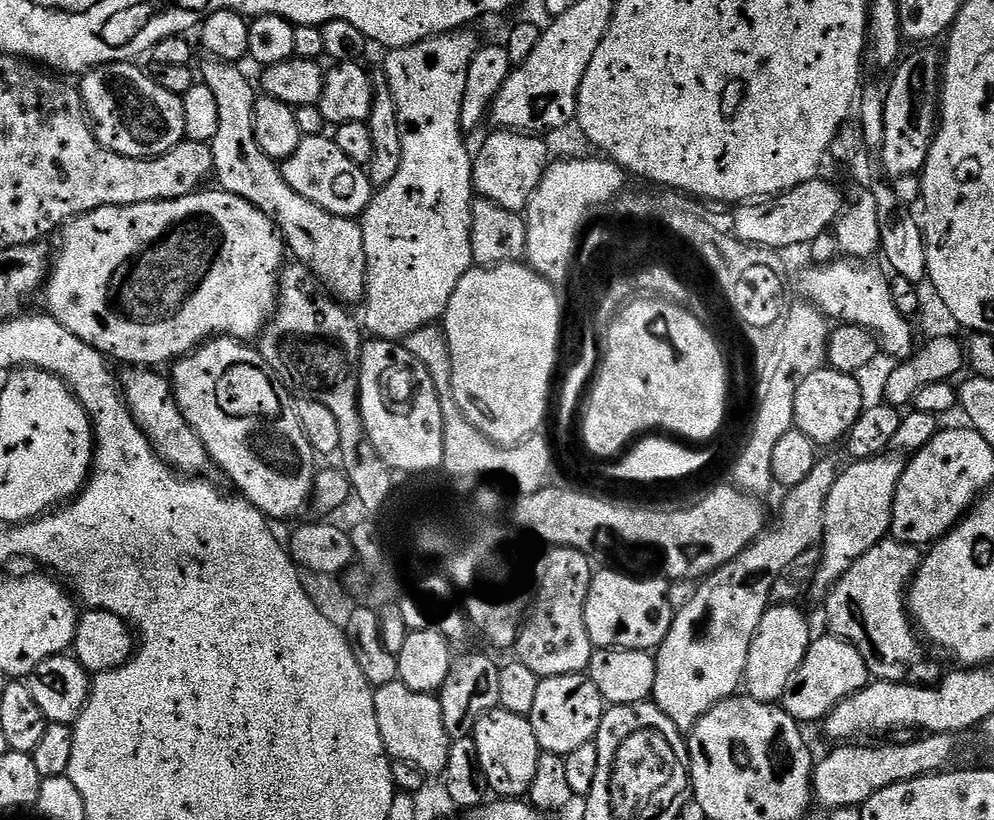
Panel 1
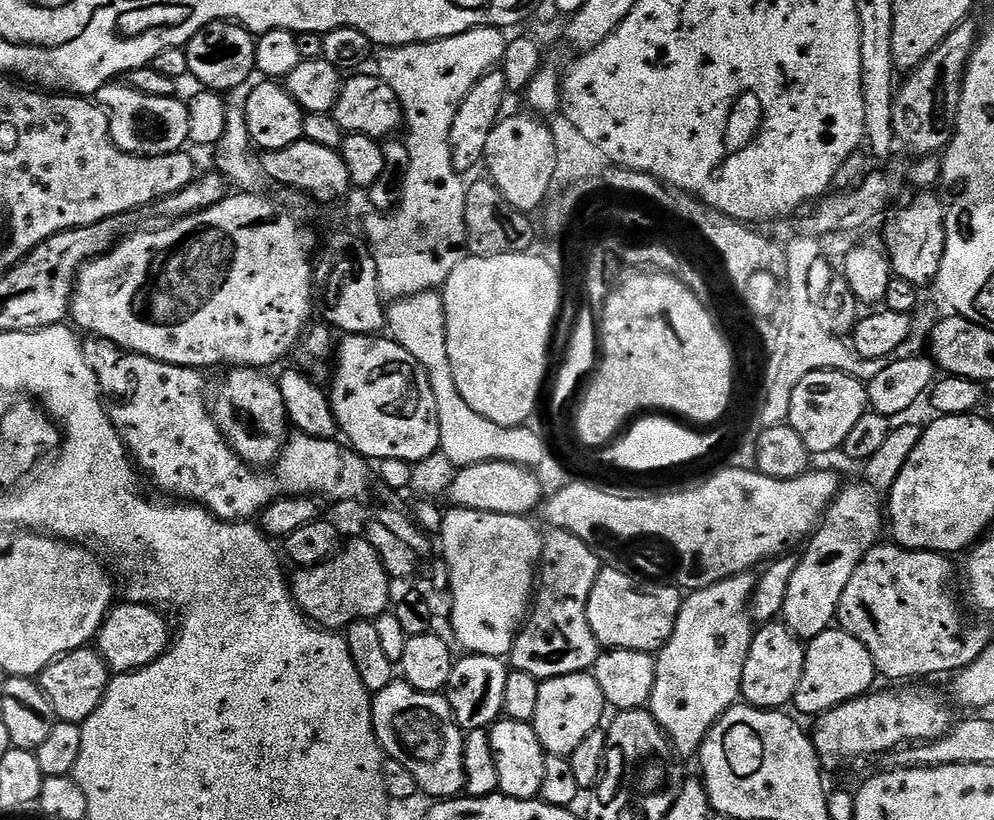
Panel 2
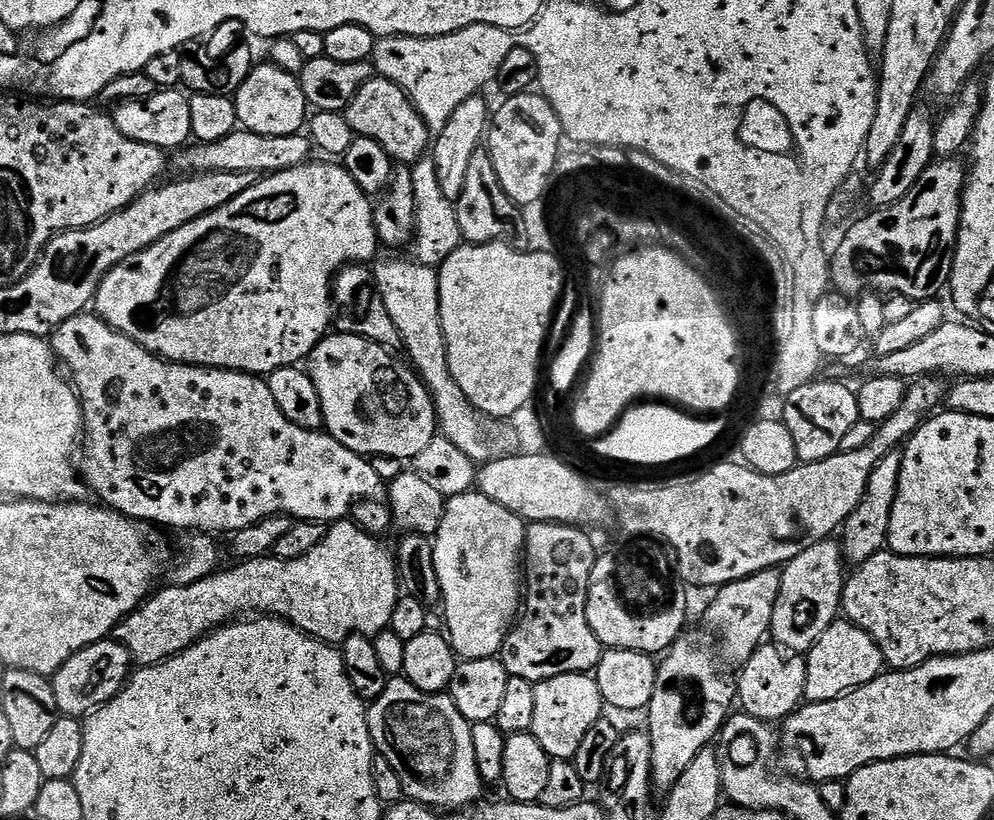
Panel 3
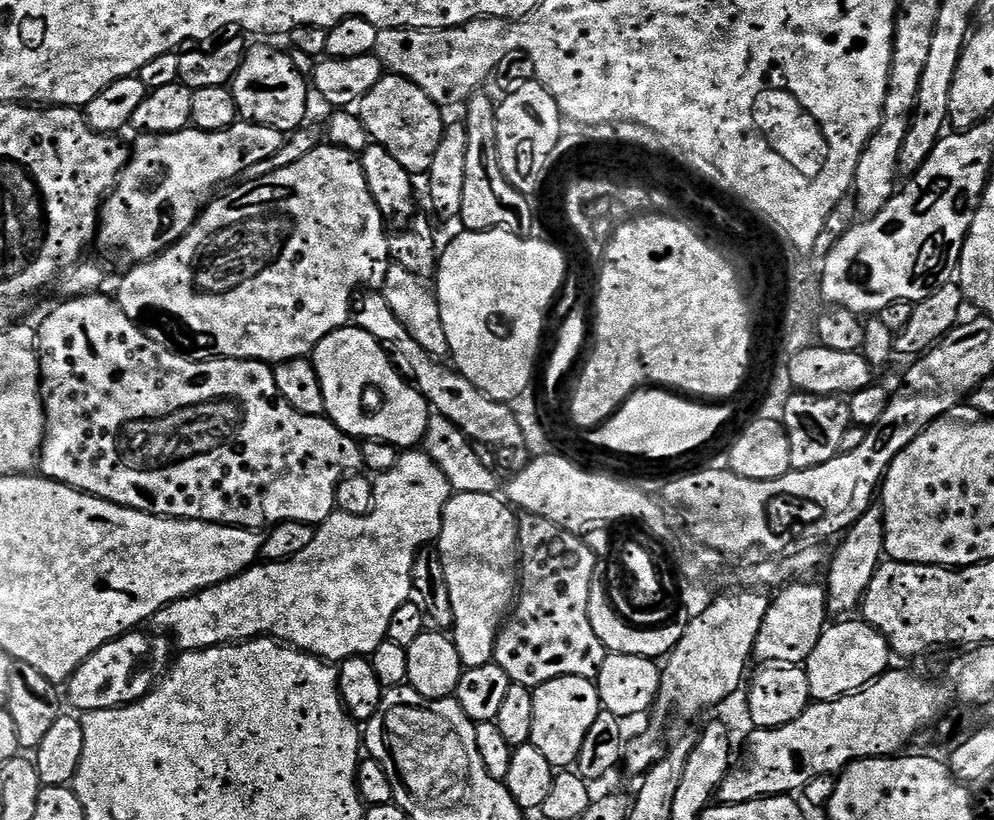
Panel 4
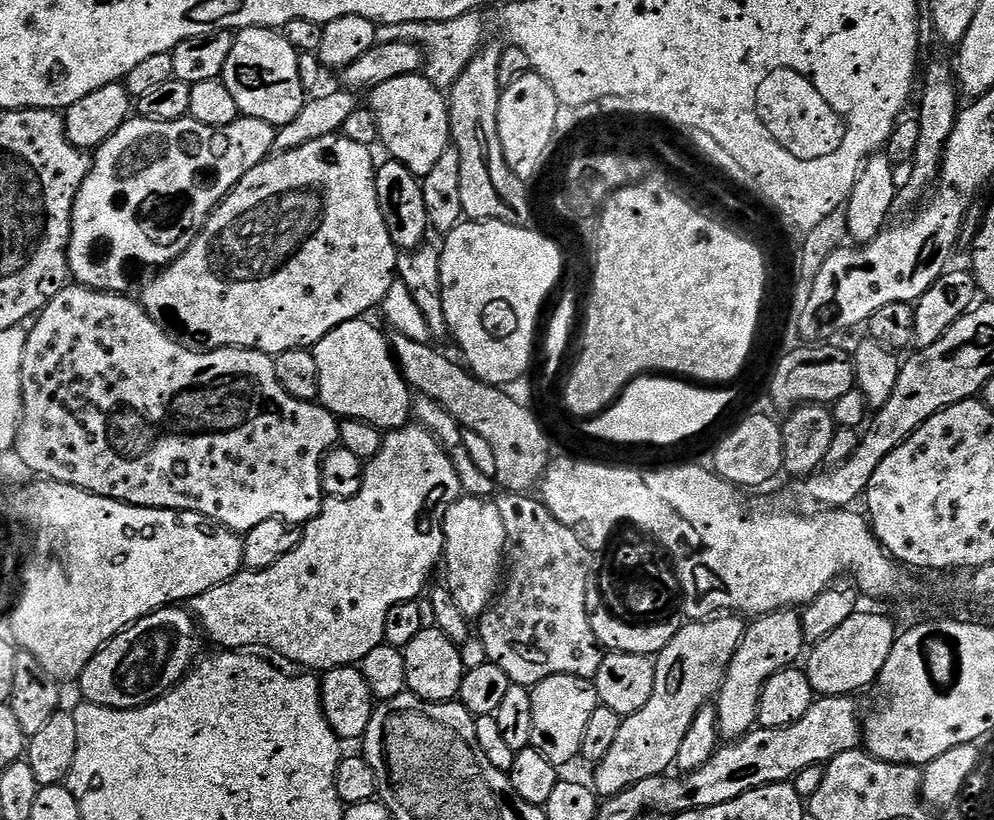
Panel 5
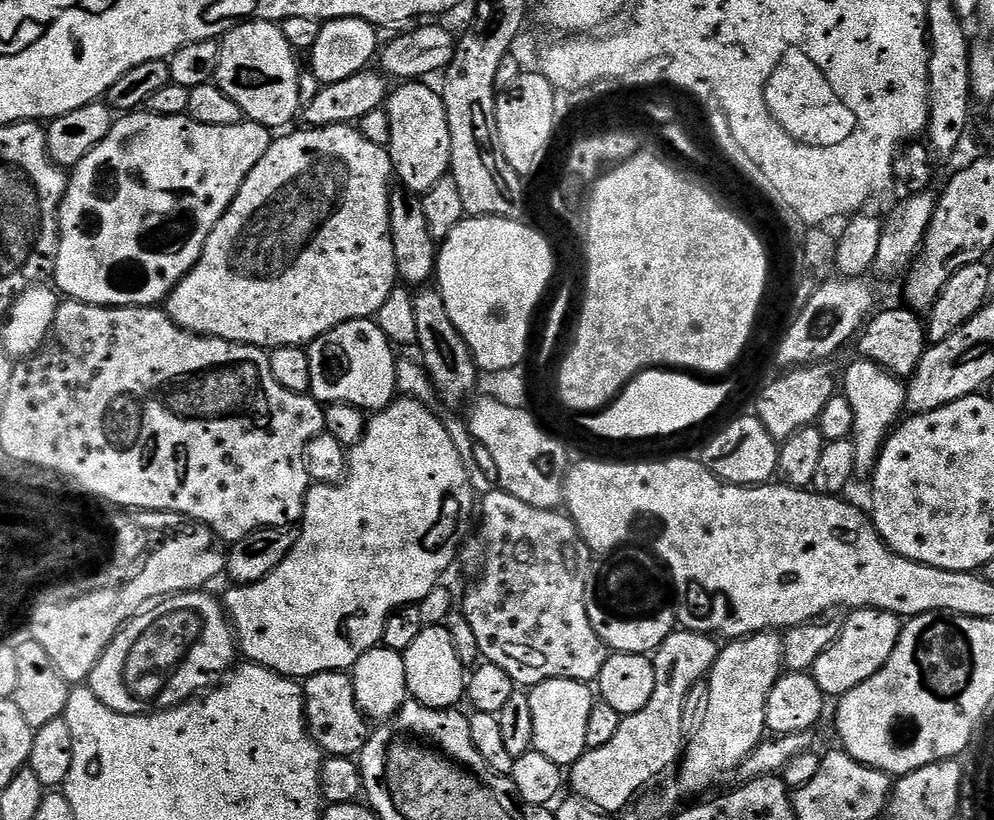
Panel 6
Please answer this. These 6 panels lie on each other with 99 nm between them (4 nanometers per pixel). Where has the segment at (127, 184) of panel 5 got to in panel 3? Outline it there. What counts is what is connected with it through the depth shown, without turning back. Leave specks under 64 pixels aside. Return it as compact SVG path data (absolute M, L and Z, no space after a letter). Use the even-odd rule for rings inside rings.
M243 130L231 132L229 136L213 144L195 147L189 147L183 153L183 155L185 154L184 164L188 167L185 169L192 172L250 170L257 174L271 174L273 172L281 172L284 168L297 168L299 164L305 163L311 157L308 156L311 152L314 152L309 137L304 134L263 136L262 134L254 134L253 132L245 132Z

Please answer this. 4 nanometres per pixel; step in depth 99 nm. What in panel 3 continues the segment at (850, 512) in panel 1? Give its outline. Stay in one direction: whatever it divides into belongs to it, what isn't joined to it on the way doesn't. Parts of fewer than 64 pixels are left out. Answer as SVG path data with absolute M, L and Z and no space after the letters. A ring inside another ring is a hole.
M835 539L820 540L810 550L802 550L798 558L794 558L788 564L783 565L780 573L780 589L778 590L778 602L774 602L774 618L772 619L771 639L782 648L797 654L807 654L826 634L831 624L836 623L842 612L842 601L844 599L844 581L846 579L846 561L843 547L835 544Z

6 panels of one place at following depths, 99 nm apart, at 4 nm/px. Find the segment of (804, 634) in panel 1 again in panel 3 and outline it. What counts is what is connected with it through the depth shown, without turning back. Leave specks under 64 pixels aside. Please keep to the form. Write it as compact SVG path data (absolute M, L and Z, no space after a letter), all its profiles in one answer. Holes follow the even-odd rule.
M775 642L761 644L759 650L739 669L740 681L735 681L734 692L743 715L765 722L783 722L805 703L807 659L789 652Z

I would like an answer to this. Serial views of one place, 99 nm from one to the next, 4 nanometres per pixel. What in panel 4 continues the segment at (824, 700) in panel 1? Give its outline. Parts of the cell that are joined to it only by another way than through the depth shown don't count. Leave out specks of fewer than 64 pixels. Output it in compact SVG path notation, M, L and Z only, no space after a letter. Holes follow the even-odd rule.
M844 618L839 622L829 623L822 638L818 638L818 646L814 646L806 661L813 701L837 700L840 696L859 692L867 684L876 681L881 674L889 671L888 659L893 659L893 656L888 639L877 628L865 624L863 619Z

